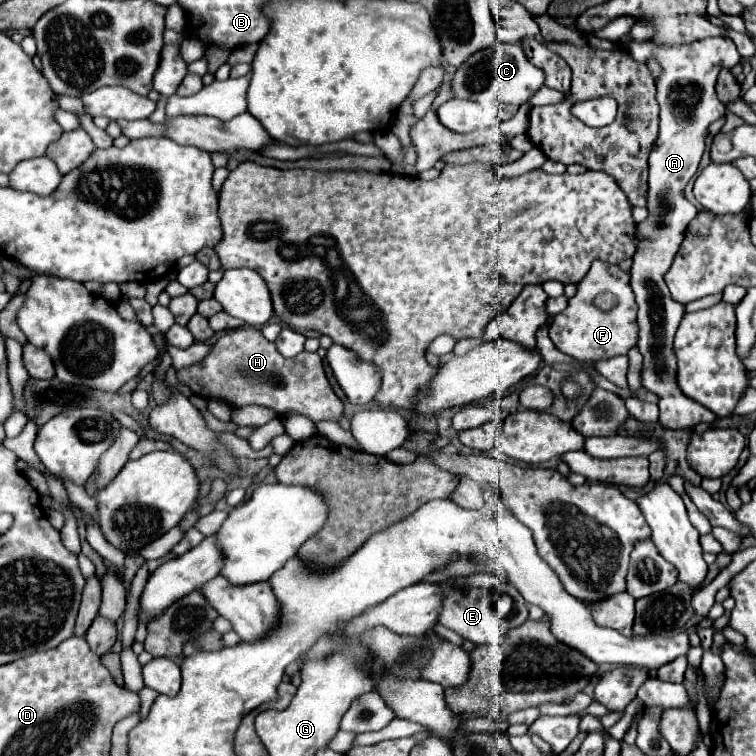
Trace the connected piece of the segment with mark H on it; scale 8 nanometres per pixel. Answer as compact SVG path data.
M238 328L220 336L212 352L198 364L176 372L178 380L186 384L194 394L216 396L234 408L260 404L268 406L284 416L288 412L300 412L312 422L340 420L344 404L334 394L324 374L322 360L316 352L300 352L294 358L284 358L276 350L274 342L266 340L258 328Z

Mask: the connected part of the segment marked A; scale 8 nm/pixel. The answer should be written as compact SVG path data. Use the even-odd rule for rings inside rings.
M624 34L618 40L618 46L624 46L636 62L656 60L662 68L662 74L656 80L656 100L660 104L660 132L648 156L648 218L636 222L638 250L632 256L632 268L628 274L638 304L638 350L644 358L640 372L642 388L658 396L660 424L670 430L684 430L700 422L714 422L716 416L696 400L688 398L676 382L678 370L672 342L676 328L684 316L684 306L672 300L664 282L664 274L670 268L684 240L684 232L690 220L698 212L684 198L684 188L698 170L700 158L706 148L708 126L722 118L726 112L724 104L718 100L714 90L716 72L720 72L720 68L732 68L740 62L740 56L736 44L726 36L704 38L690 44L662 46L654 40L636 42L630 34Z

